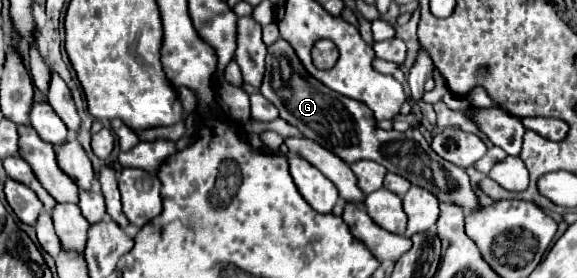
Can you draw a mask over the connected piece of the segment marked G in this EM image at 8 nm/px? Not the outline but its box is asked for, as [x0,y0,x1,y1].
[261,38,479,210]

